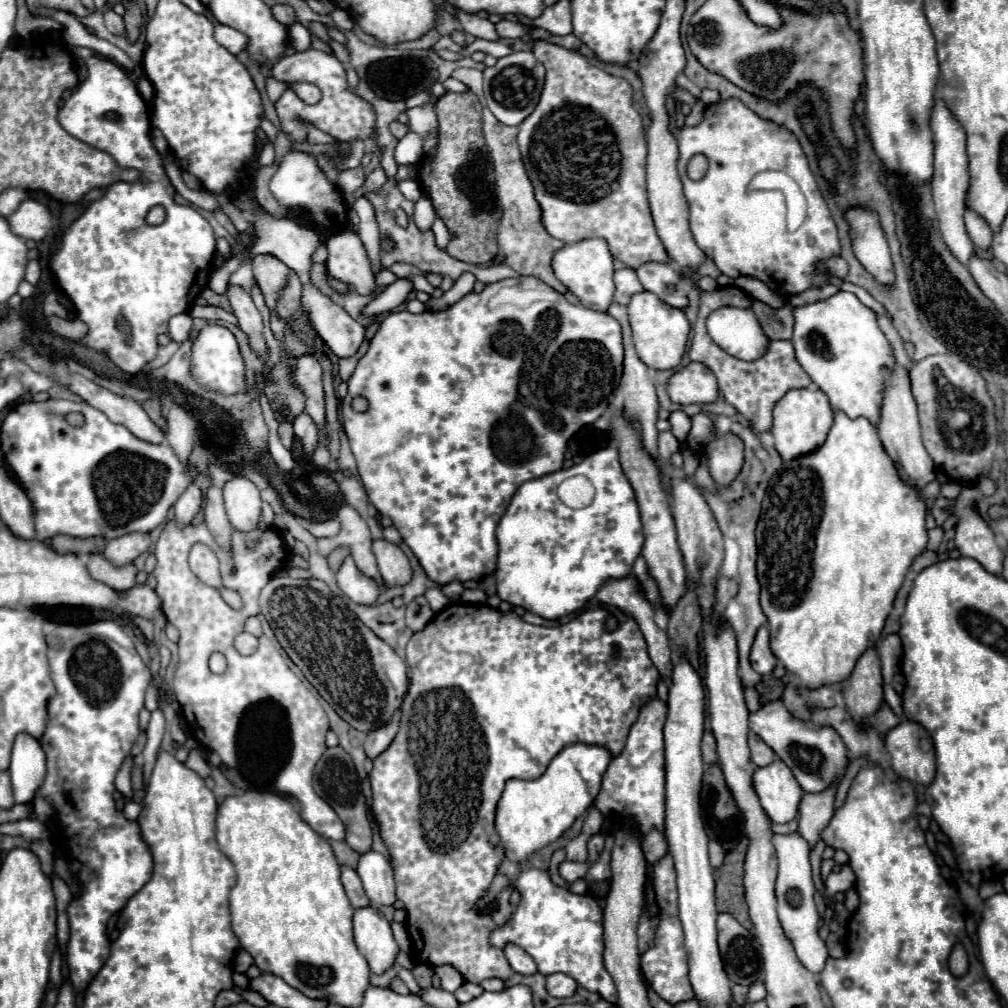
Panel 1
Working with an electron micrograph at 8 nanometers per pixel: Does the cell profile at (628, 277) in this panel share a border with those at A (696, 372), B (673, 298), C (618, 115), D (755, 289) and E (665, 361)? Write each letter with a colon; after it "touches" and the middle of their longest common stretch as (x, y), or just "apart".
A: apart
B: touches (638, 279)
C: touches (629, 267)
D: apart
E: touches (632, 296)

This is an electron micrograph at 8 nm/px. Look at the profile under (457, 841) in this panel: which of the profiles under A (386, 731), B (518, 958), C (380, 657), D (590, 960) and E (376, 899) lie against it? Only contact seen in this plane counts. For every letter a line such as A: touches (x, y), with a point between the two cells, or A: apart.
A: touches (394, 736)
B: touches (508, 961)
C: touches (408, 684)
D: touches (491, 943)
E: touches (393, 874)

